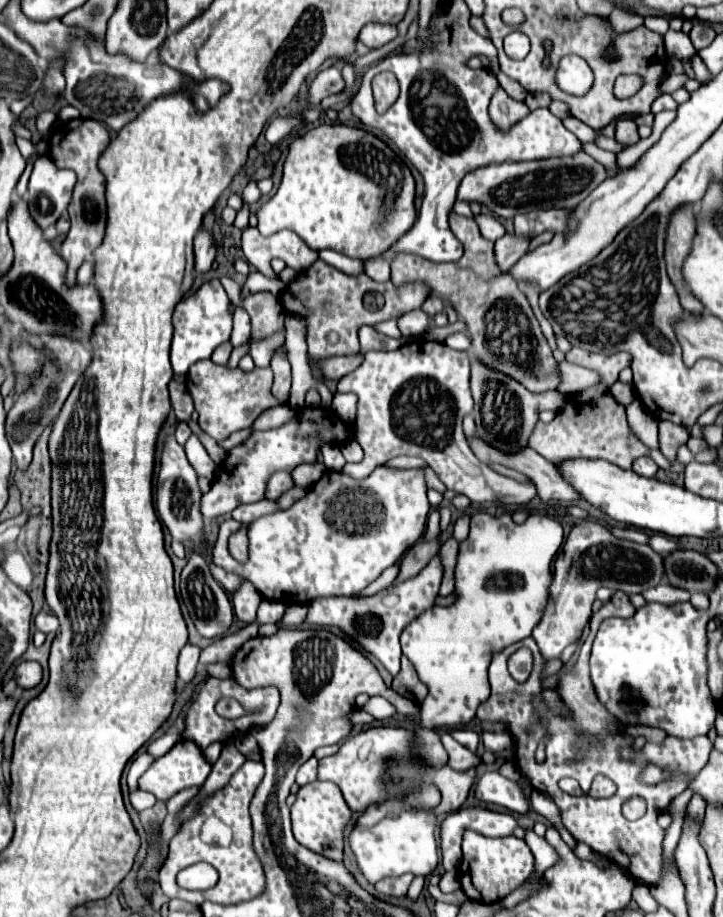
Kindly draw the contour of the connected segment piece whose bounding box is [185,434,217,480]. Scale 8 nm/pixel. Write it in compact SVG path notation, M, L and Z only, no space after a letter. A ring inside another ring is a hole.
M193 434L187 444L185 444L185 454L187 454L187 460L189 464L195 468L197 476L203 476L207 480L213 480L215 478L215 470L217 470L217 464L209 458L207 450L203 448L203 444L199 442L199 438Z

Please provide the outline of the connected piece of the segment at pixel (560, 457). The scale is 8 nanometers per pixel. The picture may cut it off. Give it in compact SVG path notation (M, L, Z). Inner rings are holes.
M571 348L565 354L565 360L569 362L577 362L579 366L591 368L599 374L599 384L593 388L585 388L581 392L575 392L571 396L567 396L563 408L557 412L557 416L549 422L537 422L533 428L533 434L529 436L529 446L539 452L543 458L547 458L549 462L563 462L567 458L603 458L609 460L613 464L617 464L623 470L629 470L633 460L639 456L649 456L659 468L671 472L681 474L684 472L685 466L681 463L670 463L658 450L649 450L639 438L635 438L631 434L631 430L627 430L627 418L625 418L625 406L619 404L611 390L611 384L615 384L619 372L629 366L629 354L627 352L617 352L613 356L603 356L603 354L593 354L581 348Z

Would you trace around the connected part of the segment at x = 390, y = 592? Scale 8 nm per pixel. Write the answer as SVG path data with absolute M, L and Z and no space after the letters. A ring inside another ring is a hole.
M435 556L415 578L401 582L395 588L385 588L369 598L315 598L309 602L309 614L305 618L305 626L309 628L339 628L341 634L351 640L355 646L375 654L383 666L395 676L399 672L399 634L403 628L417 618L423 610L435 604L435 596L439 594L443 568L439 558Z

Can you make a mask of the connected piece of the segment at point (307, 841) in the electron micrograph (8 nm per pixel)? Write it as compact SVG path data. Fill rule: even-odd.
M311 782L303 786L297 794L297 802L291 806L291 822L295 840L313 850L315 854L323 854L329 860L343 860L343 830L349 824L353 812L347 808L341 790L331 782Z

